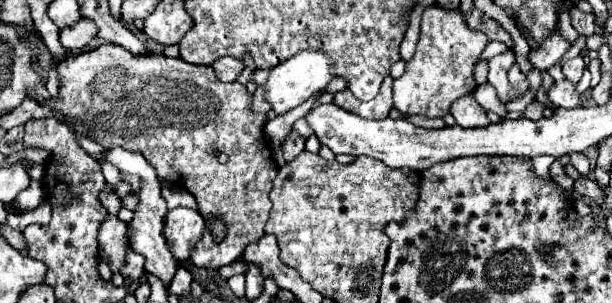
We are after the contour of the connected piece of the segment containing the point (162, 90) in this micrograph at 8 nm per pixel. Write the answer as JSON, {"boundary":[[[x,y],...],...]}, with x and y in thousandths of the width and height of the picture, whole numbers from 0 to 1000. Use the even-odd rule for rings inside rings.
{"boundary":[[[185,142],[139,175],[116,175],[106,208],[93,208],[93,261],[93,327],[60,327],[60,314],[47,314],[47,327],[57,327],[64,347],[106,380],[126,439],[149,452],[172,492],[204,485],[234,505],[234,518],[253,551],[263,604],[273,591],[283,607],[296,604],[322,657],[332,716],[351,710],[374,736],[374,789],[364,802],[355,809],[348,782],[328,782],[328,795],[319,809],[312,855],[322,881],[358,888],[374,875],[394,848],[407,802],[433,776],[430,749],[443,696],[440,630],[446,624],[453,545],[443,492],[436,492],[430,439],[436,380],[410,373],[410,314],[404,307],[400,281],[387,267],[358,267],[345,221],[312,215],[292,188],[276,195],[270,182],[217,182],[214,168]],[[355,505],[368,505],[374,518],[368,545],[358,538]]]}

